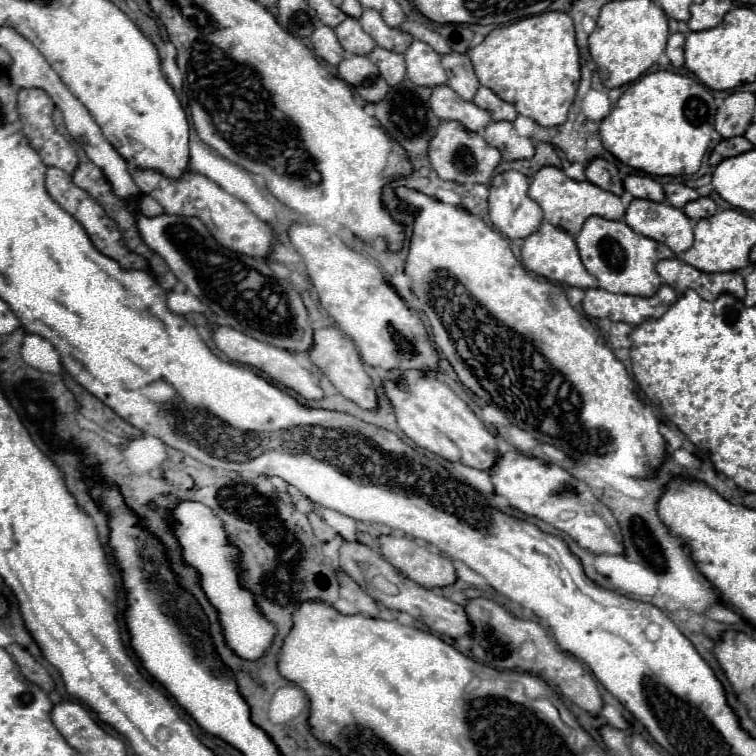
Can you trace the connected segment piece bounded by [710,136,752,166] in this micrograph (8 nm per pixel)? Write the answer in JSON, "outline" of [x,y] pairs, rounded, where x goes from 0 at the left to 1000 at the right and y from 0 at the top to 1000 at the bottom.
{"outline":[[[974,180],[974,183],[963,183],[963,185],[955,185],[939,204],[939,217],[947,220],[952,217],[958,209],[966,209],[966,206],[976,206],[981,201],[989,201],[995,196],[995,190],[984,183],[984,180]]]}

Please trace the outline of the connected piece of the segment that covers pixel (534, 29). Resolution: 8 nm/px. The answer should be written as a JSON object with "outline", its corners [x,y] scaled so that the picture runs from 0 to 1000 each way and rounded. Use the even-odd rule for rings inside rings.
{"outline":[[[717,16],[683,32],[656,37],[640,50],[638,58],[622,66],[622,79],[635,111],[664,127],[664,132],[680,138],[690,153],[704,156],[714,167],[741,167],[749,161],[751,143],[767,108],[767,71],[759,48],[759,29],[749,16]]]}

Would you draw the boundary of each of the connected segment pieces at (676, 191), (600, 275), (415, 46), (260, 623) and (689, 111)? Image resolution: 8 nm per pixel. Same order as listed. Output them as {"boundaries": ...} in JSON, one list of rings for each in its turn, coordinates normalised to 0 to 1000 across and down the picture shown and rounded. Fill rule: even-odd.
{"boundaries":[[[[886,241],[878,246],[878,257],[881,257],[881,267],[892,275],[902,275],[907,267],[921,265],[923,254],[899,243],[899,241]]],[[[780,286],[759,317],[775,357],[791,368],[794,381],[812,389],[862,392],[876,376],[873,365],[868,362],[868,347],[892,341],[886,328],[841,310],[825,291],[802,291],[796,286]]],[[[548,53],[534,69],[537,101],[550,114],[582,114],[590,111],[590,95],[582,85],[582,71],[577,71],[563,56]]],[[[265,664],[235,667],[235,672],[228,677],[228,688],[230,688],[230,706],[241,722],[241,735],[246,746],[257,749],[265,757],[267,762],[265,772],[275,794],[280,796],[280,802],[286,802],[291,812],[291,825],[302,854],[325,873],[344,870],[360,849],[362,828],[341,810],[333,786],[317,778],[315,749],[312,749],[317,733],[310,722],[299,717],[299,704],[294,698],[294,690],[283,683],[278,672],[272,672]]],[[[862,95],[844,103],[815,135],[807,153],[794,161],[794,183],[820,214],[860,233],[913,233],[923,228],[944,175],[947,138],[939,119],[923,106],[894,95]]]]}

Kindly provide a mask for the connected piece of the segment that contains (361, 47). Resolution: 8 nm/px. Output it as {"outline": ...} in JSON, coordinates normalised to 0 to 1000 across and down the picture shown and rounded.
{"outline":[[[458,24],[450,34],[442,37],[452,63],[460,69],[460,71],[487,71],[495,66],[497,56],[479,40],[476,29],[471,24]]]}

